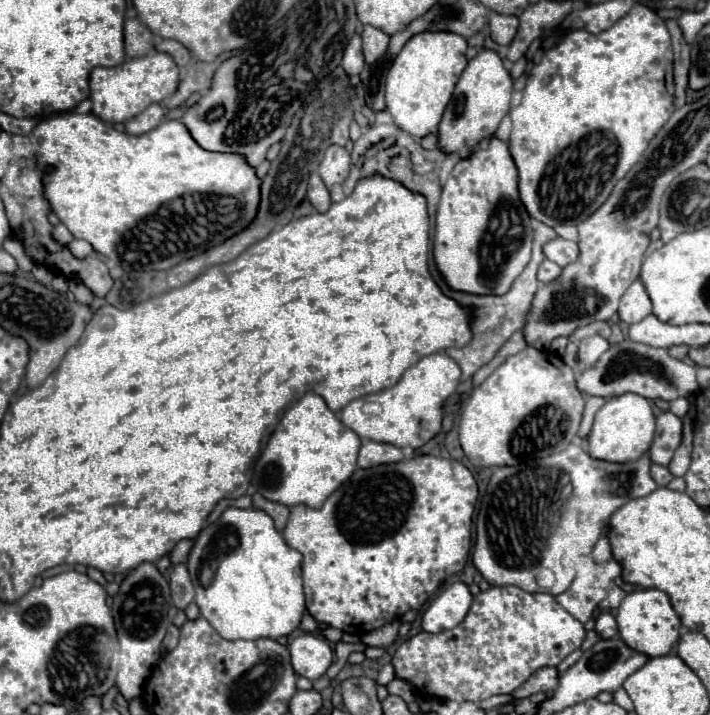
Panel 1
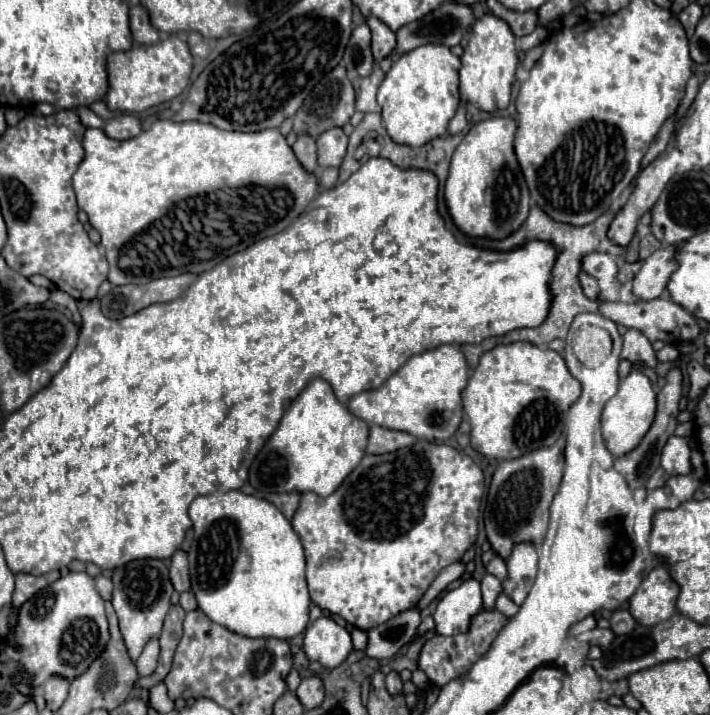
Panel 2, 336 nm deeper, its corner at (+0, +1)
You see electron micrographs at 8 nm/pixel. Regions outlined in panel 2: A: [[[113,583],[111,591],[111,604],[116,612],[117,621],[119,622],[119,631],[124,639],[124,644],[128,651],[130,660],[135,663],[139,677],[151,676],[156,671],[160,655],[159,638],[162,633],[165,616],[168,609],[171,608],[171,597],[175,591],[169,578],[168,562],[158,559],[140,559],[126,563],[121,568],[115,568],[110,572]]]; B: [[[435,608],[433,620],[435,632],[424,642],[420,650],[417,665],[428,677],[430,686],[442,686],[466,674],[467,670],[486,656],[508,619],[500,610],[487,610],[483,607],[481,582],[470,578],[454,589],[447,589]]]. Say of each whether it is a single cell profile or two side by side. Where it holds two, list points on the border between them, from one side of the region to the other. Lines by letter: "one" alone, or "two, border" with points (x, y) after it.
A: two, border (158, 639), (151, 639), (143, 647), (135, 663)
B: two, border (483, 609), (480, 609), (470, 619), (468, 628), (465, 631), (453, 635), (437, 633)

